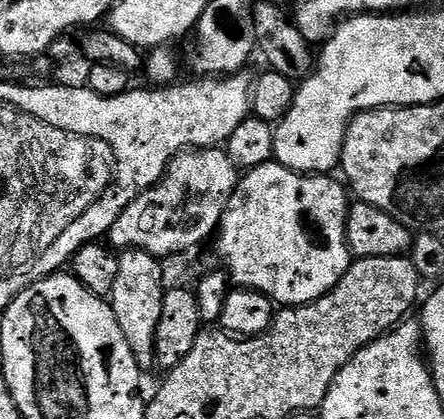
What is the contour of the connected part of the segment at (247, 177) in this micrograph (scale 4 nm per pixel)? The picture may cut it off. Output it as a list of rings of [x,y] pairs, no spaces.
[[[269,162],[249,168],[239,177],[236,192],[230,198],[228,208],[220,220],[220,226],[215,233],[216,252],[220,255],[223,271],[227,272],[229,281],[236,288],[253,288],[256,292],[266,294],[277,305],[299,306],[301,304],[313,304],[318,298],[322,298],[331,288],[336,288],[338,282],[348,273],[348,267],[354,263],[352,251],[348,249],[348,211],[350,209],[350,192],[339,179],[335,180],[332,174],[305,174],[303,172],[291,172],[288,168],[275,162]]]

